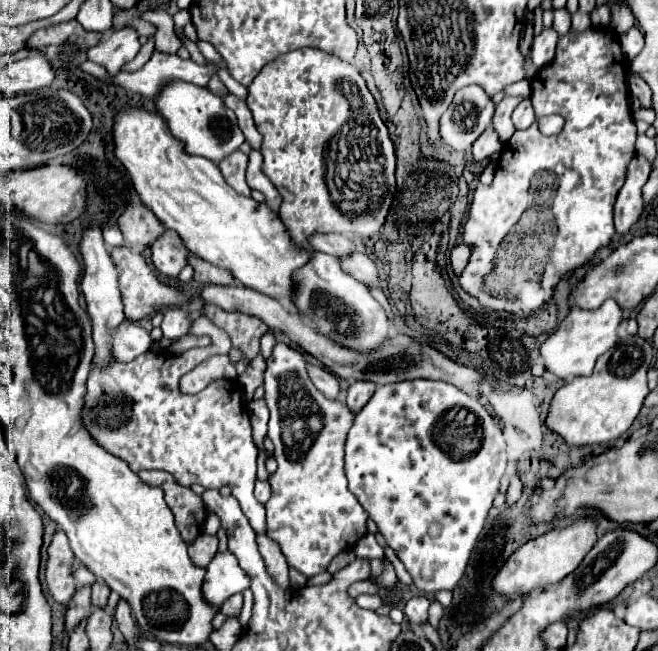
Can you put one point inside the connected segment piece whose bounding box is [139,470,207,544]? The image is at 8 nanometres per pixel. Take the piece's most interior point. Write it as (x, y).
(188, 508)

